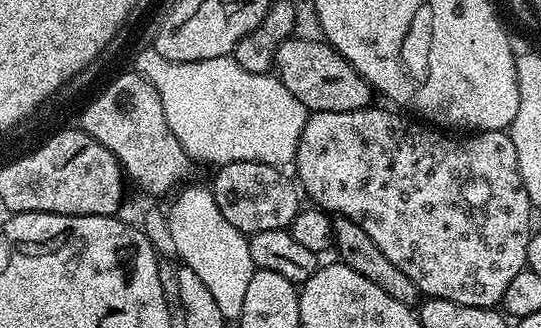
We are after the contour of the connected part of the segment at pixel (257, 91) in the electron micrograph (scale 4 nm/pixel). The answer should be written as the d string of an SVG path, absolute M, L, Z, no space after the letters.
M231 56L169 64L164 68L166 70L148 71L147 77L160 89L167 124L194 163L214 162L214 167L220 168L229 162L262 162L285 168L288 162L290 165L296 159L297 145L310 111L287 92L280 78L269 72L256 74L254 70L240 66Z

